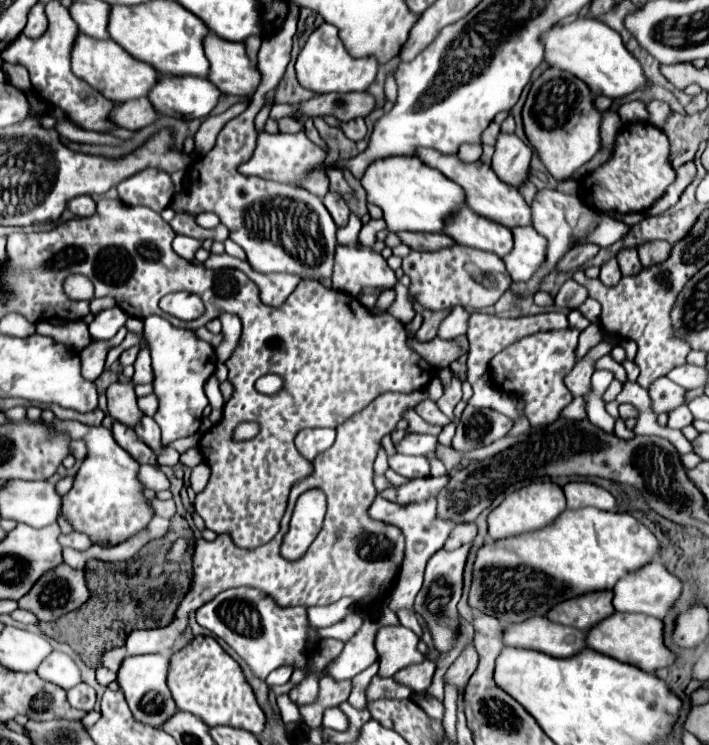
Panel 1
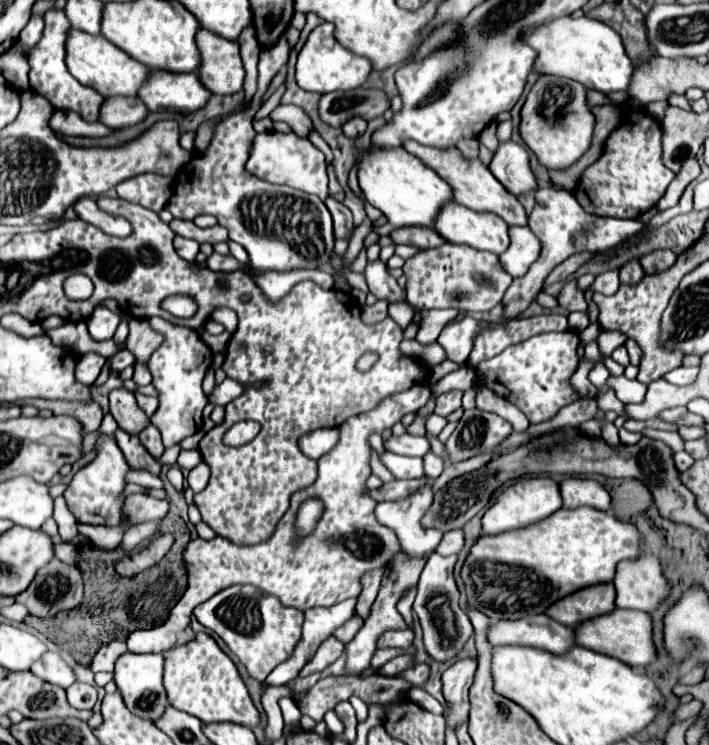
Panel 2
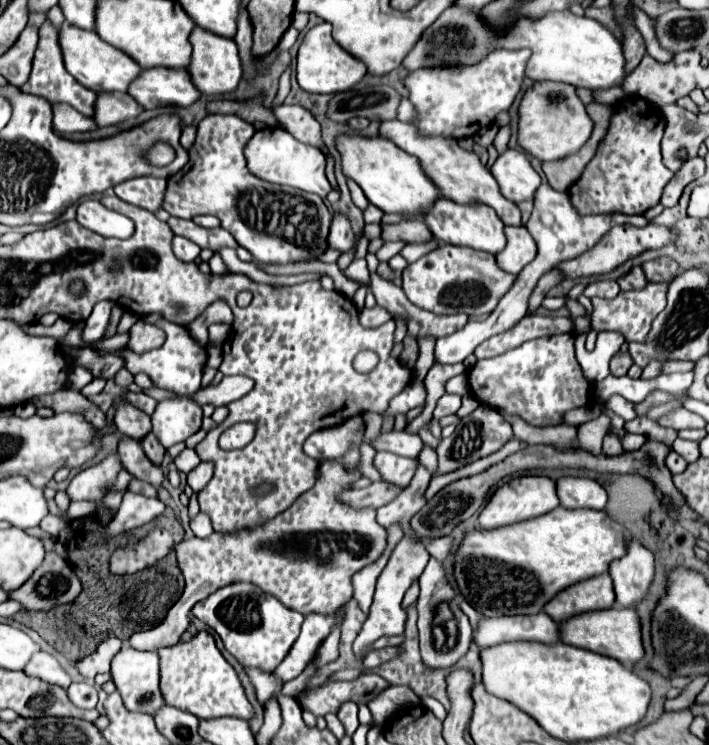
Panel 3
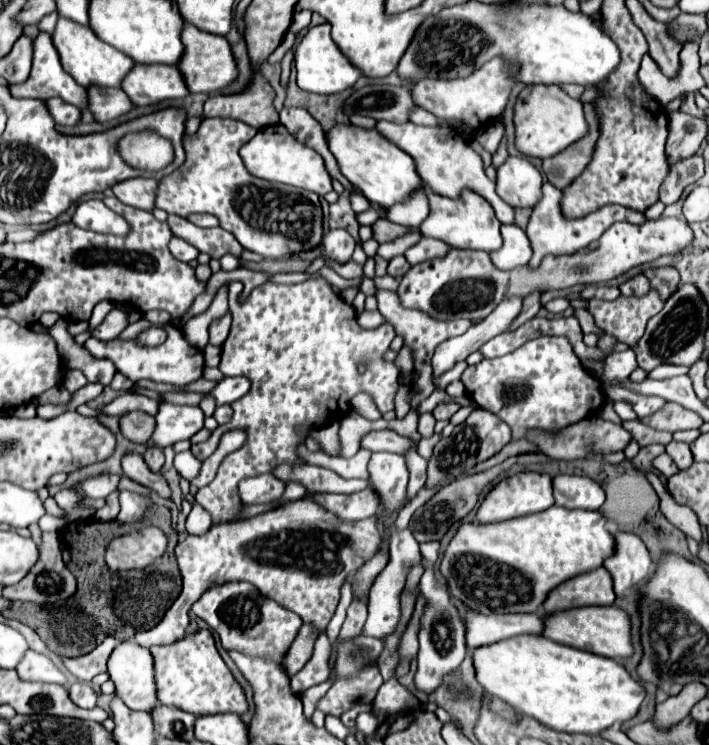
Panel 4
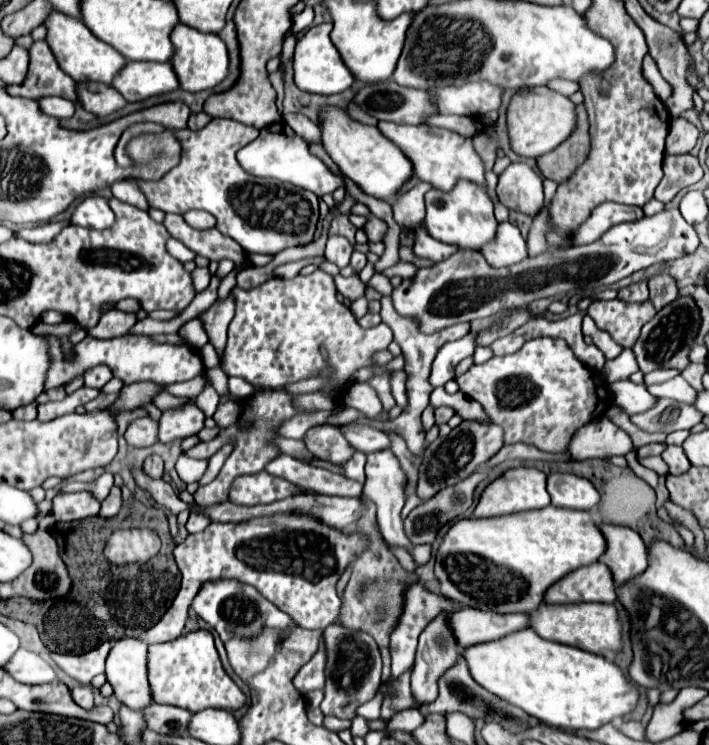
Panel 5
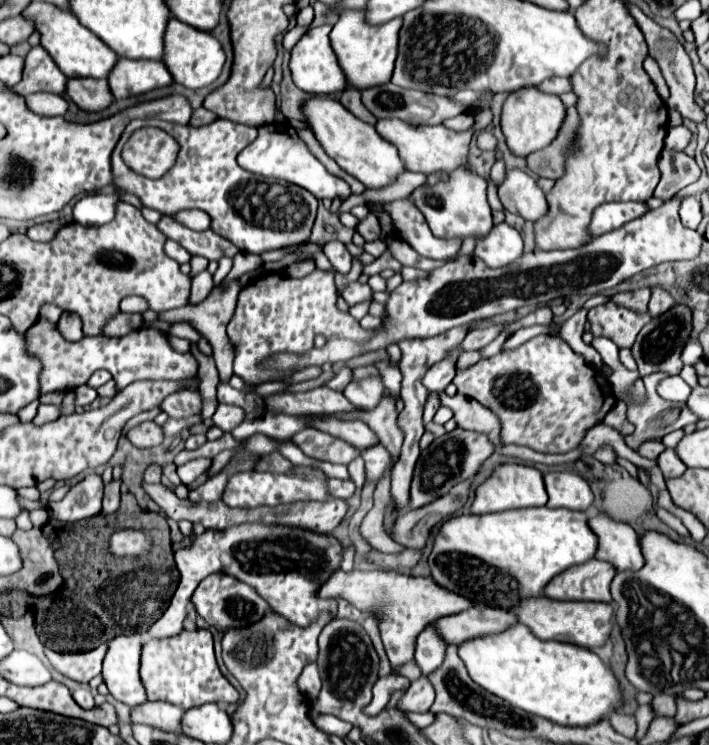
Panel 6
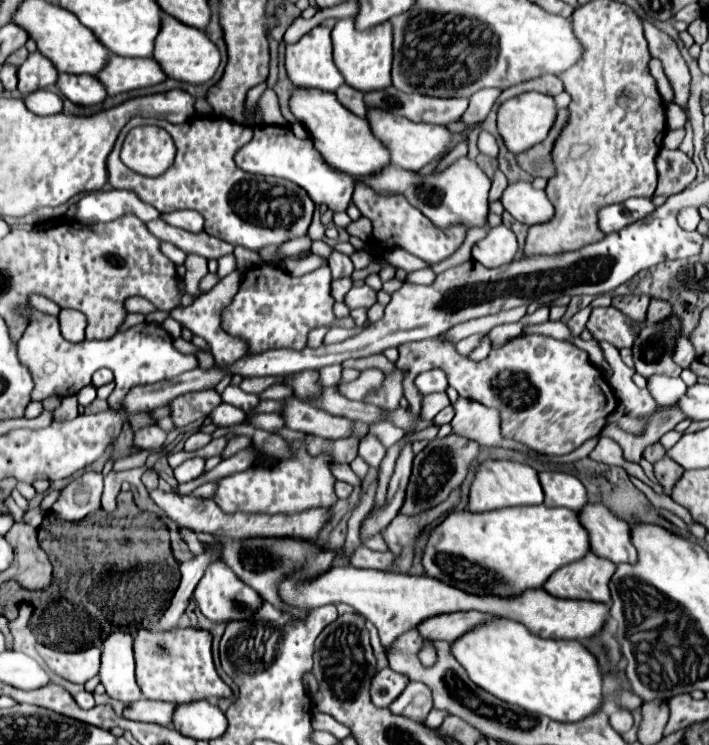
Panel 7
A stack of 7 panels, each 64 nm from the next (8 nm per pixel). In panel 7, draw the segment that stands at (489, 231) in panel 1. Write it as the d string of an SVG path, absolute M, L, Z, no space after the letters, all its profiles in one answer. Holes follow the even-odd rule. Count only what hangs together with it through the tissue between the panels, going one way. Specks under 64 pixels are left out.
M460 158L452 166L448 166L440 174L430 174L420 178L414 172L402 170L398 166L384 168L376 180L364 180L374 190L392 190L406 196L406 200L416 206L426 218L432 220L432 224L440 230L446 230L450 226L464 226L464 228L482 228L488 226L488 190L490 190L490 178L472 162L470 158Z

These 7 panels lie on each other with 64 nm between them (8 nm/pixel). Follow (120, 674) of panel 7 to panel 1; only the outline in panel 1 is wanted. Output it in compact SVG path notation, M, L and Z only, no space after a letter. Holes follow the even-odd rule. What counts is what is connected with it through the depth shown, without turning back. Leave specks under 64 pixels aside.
M144 654L144 656L124 658L120 672L118 672L118 684L126 696L126 702L134 718L152 728L162 728L178 712L178 706L166 684L168 666L170 666L170 660L164 658L162 654Z

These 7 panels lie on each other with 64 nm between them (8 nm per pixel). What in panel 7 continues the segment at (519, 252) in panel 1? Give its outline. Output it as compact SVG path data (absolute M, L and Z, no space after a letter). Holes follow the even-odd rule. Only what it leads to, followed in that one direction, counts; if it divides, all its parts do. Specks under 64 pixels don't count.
M500 224L496 228L490 228L488 236L472 248L472 258L488 268L498 268L512 262L518 248L520 246L516 234L504 224Z

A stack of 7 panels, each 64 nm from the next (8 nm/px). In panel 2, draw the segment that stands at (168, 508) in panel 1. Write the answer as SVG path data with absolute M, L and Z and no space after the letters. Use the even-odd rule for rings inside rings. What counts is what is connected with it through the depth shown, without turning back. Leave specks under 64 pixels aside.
M130 494L126 498L124 514L128 524L140 524L146 520L164 518L168 514L168 508L170 508L168 500L158 500L146 494Z

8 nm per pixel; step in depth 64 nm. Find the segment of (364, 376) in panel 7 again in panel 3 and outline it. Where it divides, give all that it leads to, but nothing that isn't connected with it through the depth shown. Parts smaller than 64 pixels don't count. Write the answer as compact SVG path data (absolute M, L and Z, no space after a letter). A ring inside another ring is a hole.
M366 412L364 418L368 420L368 426L366 426L363 442L370 444L380 433L382 422L380 422L380 416L378 414L372 414L372 412Z

